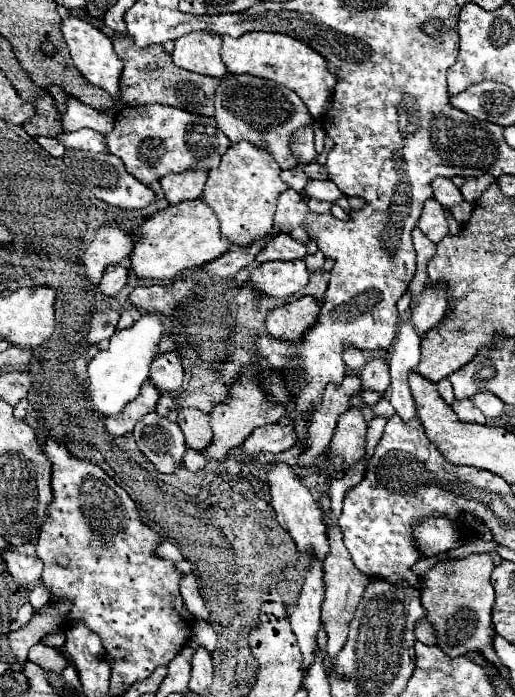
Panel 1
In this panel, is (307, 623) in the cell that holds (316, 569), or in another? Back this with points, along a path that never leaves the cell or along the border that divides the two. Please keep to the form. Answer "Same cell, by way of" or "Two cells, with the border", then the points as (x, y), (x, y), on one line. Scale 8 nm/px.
Same cell, by way of (308, 590), (307, 611)

